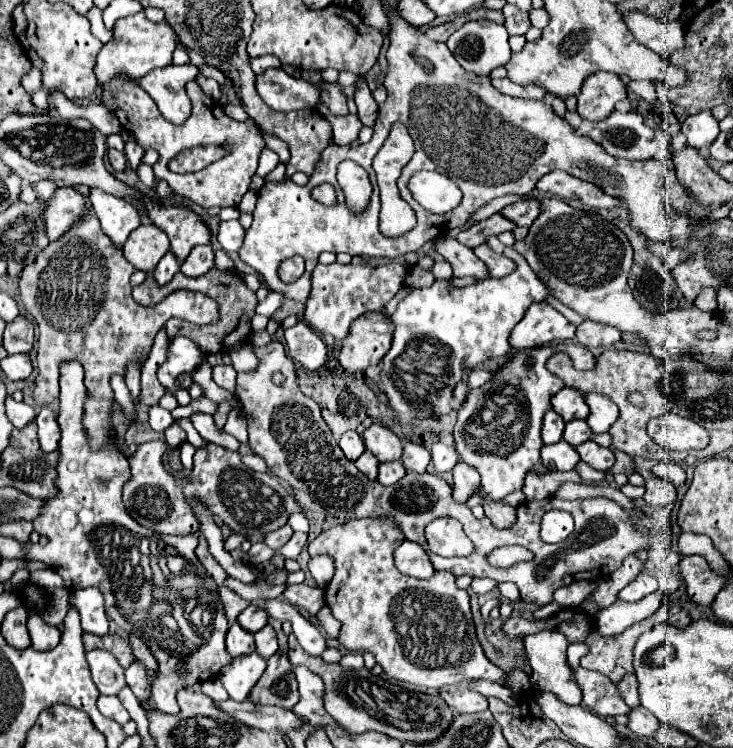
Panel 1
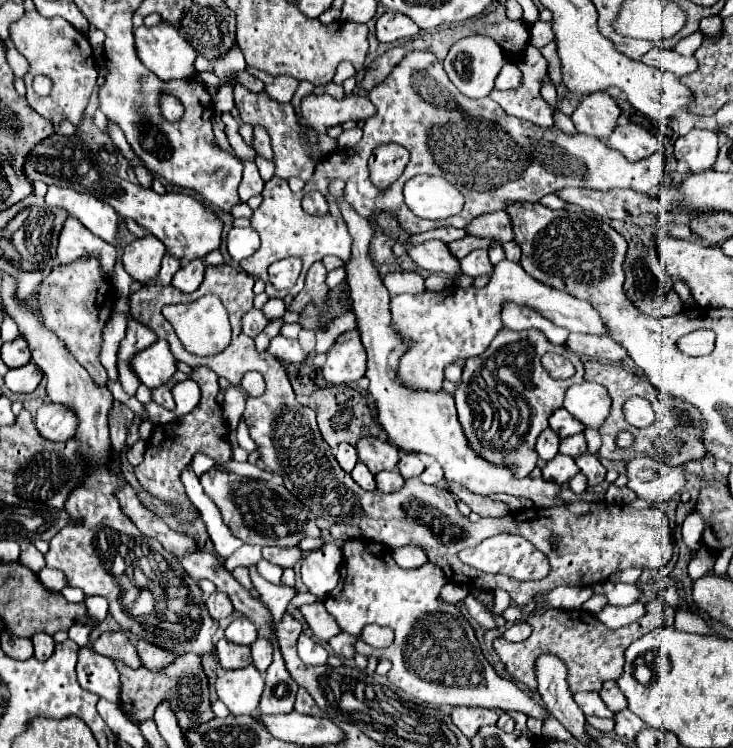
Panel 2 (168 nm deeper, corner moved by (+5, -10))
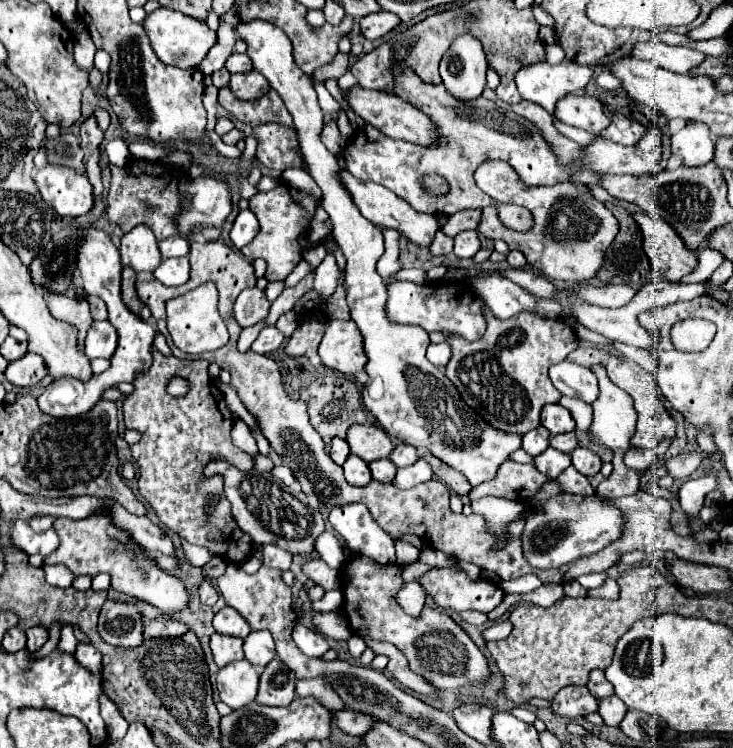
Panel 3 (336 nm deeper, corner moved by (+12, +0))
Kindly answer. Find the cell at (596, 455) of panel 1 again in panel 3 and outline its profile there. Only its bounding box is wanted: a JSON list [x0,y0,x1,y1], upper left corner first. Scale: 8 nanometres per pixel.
[570,448,602,478]

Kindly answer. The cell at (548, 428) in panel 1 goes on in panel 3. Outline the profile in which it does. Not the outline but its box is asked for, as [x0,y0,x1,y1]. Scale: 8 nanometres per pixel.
[522,426,550,456]

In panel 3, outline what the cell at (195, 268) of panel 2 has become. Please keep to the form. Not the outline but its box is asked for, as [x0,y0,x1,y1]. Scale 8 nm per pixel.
[154,256,190,286]

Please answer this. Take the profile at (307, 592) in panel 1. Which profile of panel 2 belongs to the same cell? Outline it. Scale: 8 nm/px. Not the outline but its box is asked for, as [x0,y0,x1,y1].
[299,602,341,642]

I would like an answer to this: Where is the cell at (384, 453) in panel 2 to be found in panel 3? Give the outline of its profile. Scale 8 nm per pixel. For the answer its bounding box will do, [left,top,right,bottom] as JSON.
[346,424,394,462]

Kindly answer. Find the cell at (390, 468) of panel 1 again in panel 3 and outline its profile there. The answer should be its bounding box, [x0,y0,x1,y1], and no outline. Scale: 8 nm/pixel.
[368,458,396,482]

